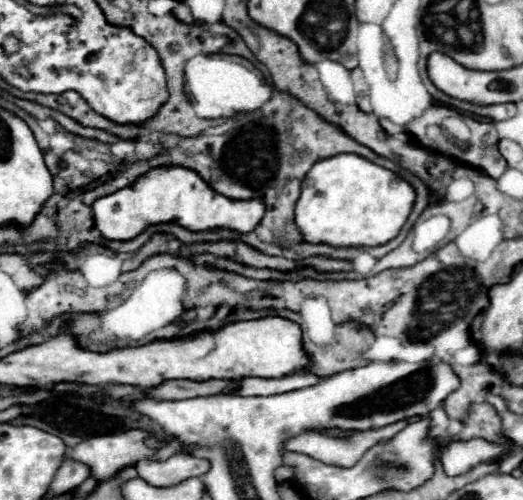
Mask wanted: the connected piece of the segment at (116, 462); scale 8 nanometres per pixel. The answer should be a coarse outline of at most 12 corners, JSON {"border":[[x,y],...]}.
{"border":[[140,429],[94,436],[78,457],[102,481],[154,453]]}

